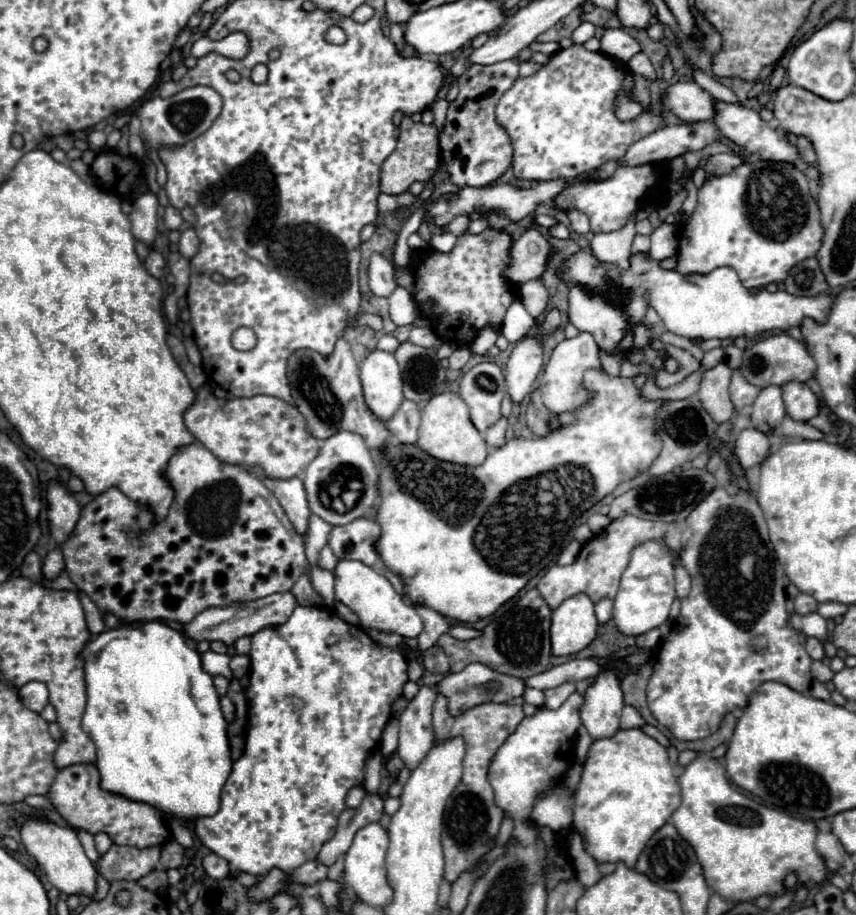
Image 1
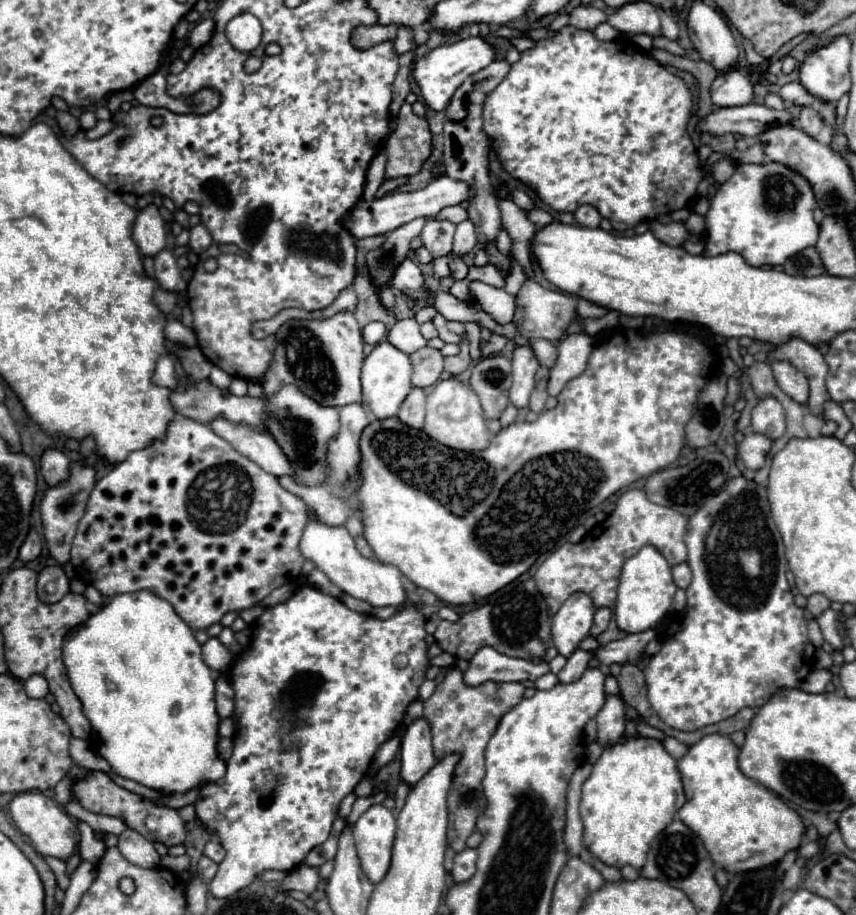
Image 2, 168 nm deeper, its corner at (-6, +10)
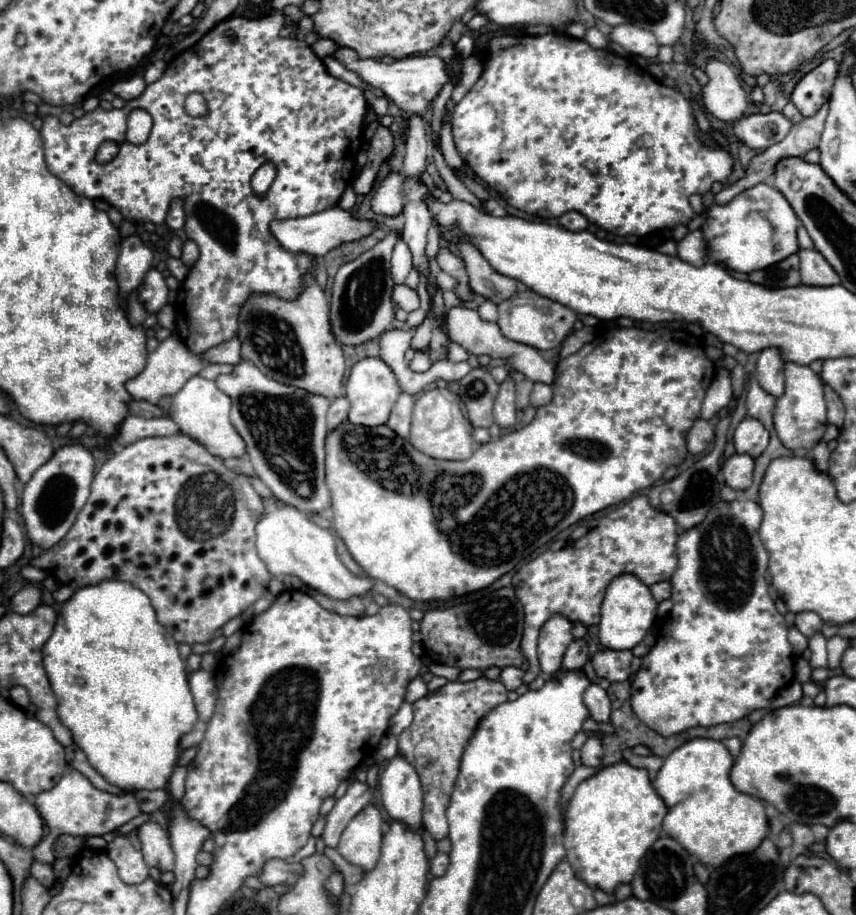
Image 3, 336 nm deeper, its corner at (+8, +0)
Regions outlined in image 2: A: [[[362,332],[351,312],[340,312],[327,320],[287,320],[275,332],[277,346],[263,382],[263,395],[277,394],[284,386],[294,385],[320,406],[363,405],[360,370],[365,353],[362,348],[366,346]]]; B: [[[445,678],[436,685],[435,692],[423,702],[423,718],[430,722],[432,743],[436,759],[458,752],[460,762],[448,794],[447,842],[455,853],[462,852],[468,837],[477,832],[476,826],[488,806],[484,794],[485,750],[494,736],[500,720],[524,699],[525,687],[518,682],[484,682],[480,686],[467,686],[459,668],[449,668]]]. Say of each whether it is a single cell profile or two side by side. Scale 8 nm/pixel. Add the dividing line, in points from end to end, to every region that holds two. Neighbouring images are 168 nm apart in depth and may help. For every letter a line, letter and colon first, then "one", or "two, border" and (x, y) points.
A: one
B: one

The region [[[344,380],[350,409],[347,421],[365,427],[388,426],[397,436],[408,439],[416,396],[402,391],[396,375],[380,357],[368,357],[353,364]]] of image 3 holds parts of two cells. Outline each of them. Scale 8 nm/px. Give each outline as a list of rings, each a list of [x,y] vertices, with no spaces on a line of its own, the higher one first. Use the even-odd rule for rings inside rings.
[[[368,357],[353,364],[344,380],[345,395],[350,409],[347,421],[365,427],[386,425],[388,417],[402,392],[396,375],[380,357]]]
[[[402,391],[385,426],[388,426],[397,436],[408,439],[411,430],[411,417],[416,396]]]

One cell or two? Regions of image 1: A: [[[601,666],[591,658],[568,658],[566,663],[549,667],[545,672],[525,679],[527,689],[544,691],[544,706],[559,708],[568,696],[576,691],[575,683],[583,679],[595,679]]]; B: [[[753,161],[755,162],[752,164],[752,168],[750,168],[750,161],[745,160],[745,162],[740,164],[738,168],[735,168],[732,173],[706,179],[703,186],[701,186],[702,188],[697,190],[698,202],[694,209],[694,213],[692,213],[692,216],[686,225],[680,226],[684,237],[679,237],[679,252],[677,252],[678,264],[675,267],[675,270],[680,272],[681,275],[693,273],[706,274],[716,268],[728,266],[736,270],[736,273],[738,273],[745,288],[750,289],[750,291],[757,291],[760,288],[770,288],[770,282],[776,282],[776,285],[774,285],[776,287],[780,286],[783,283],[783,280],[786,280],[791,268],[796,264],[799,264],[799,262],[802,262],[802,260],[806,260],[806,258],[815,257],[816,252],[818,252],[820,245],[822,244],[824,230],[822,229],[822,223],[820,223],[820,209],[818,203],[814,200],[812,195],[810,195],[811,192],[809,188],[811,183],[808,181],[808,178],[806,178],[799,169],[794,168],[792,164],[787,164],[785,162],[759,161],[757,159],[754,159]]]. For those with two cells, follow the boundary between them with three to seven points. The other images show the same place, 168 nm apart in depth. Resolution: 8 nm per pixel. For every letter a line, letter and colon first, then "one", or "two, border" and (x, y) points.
A: two, border (574, 683), (567, 681), (544, 691)
B: one

